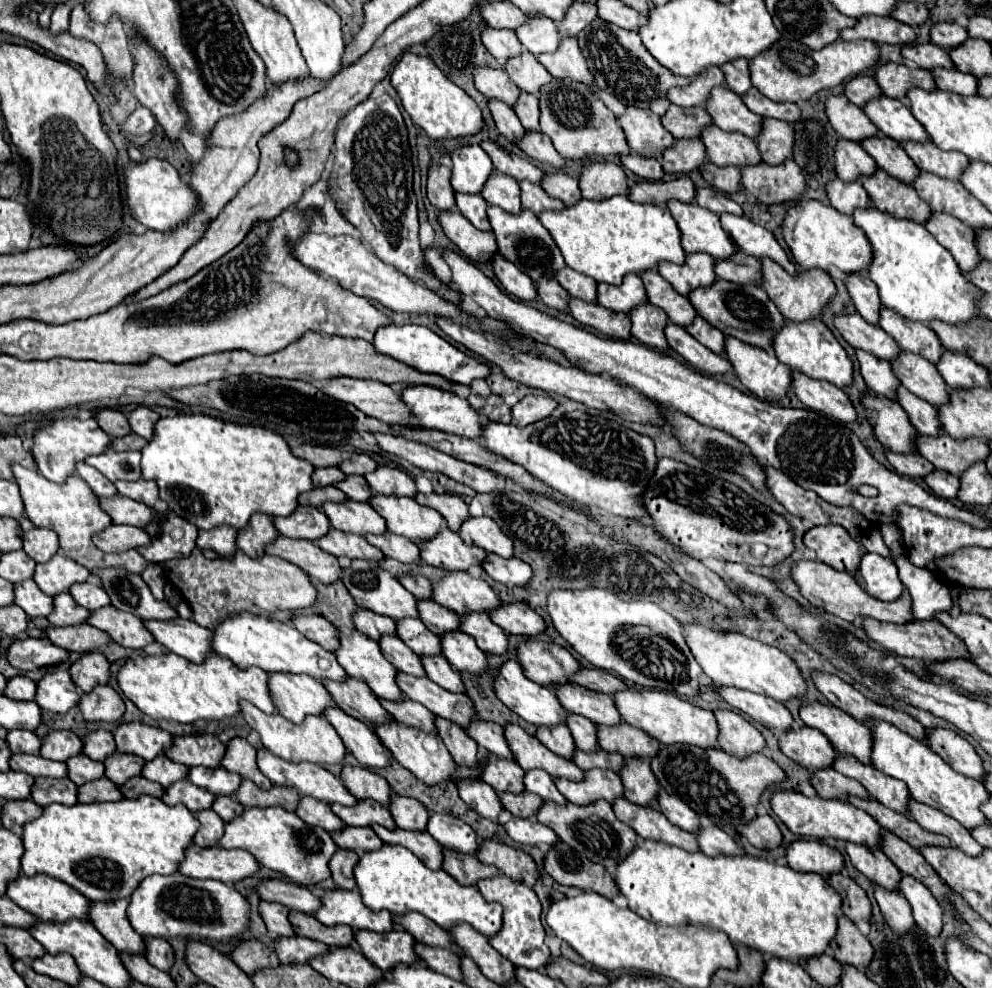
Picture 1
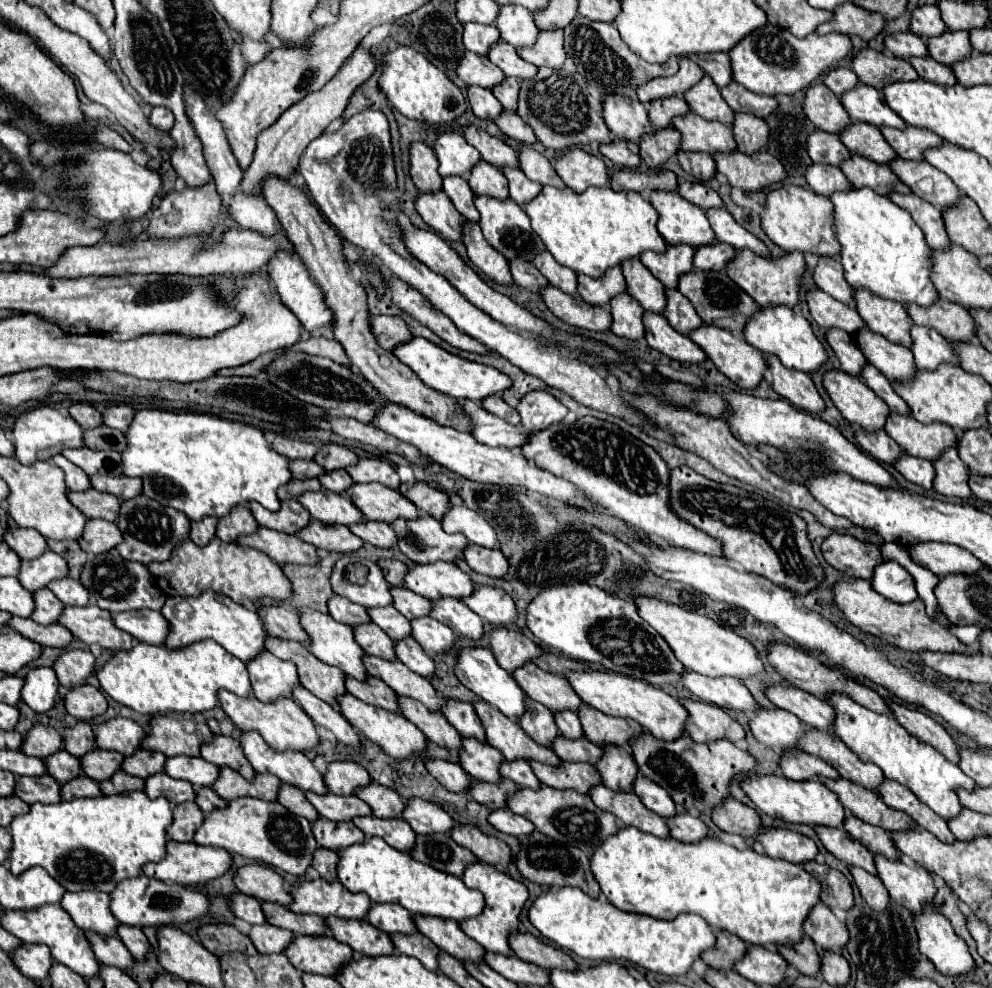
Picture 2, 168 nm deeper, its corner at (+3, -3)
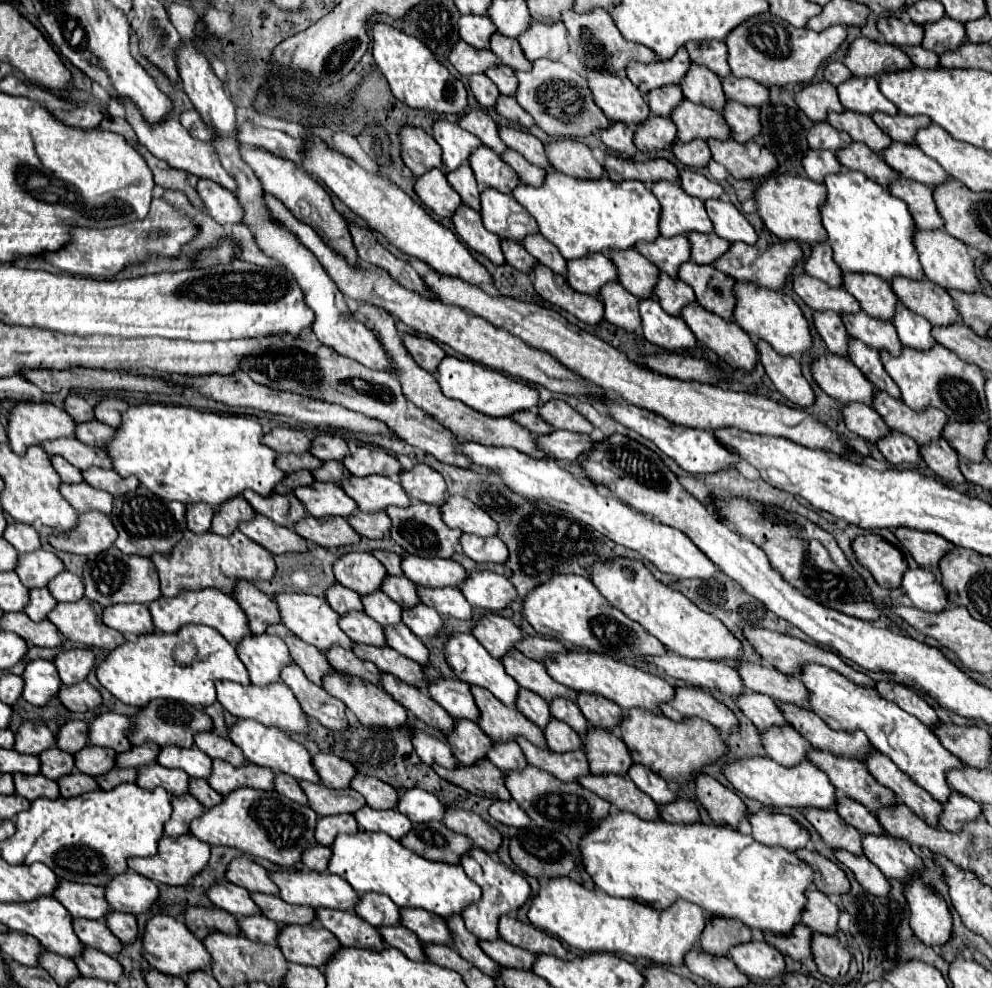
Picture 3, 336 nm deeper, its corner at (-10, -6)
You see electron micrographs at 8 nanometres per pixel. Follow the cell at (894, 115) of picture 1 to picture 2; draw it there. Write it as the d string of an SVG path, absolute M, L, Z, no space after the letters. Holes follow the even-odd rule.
M858 84L856 88L850 88L850 92L840 96L840 102L852 120L874 126L906 128L906 122L882 100L882 92L872 86Z

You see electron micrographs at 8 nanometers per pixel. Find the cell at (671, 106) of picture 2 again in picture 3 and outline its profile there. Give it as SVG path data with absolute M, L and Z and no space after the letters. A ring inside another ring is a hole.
M663 87L663 89L651 91L647 95L647 101L653 115L669 117L671 111L683 101L683 93L681 93L681 87Z

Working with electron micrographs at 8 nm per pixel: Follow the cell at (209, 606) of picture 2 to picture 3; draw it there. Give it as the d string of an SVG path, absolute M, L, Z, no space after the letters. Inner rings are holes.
M201 589L193 593L185 591L177 597L161 597L149 605L149 611L153 611L155 627L163 633L177 633L185 625L207 625L217 629L233 645L239 645L245 637L253 637L249 629L249 619L245 617L241 605L231 595L217 589Z

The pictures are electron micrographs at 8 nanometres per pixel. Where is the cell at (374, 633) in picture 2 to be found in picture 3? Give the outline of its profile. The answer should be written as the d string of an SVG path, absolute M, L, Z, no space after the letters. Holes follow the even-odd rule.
M355 613L353 615L343 615L341 617L341 629L361 645L373 645L373 647L387 647L387 637L383 627L375 621L369 619L365 613Z

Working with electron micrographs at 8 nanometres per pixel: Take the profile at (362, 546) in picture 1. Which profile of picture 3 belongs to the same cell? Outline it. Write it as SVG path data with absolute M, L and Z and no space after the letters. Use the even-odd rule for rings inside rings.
M309 515L295 525L295 531L303 539L327 549L355 545L361 541L361 535L353 531L347 519L315 519Z

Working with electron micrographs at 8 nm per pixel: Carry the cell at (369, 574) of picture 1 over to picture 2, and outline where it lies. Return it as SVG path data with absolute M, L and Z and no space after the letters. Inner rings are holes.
M352 554L342 556L332 568L330 584L336 594L346 596L348 600L366 608L392 604L390 588L382 576L382 570L378 564L366 558Z

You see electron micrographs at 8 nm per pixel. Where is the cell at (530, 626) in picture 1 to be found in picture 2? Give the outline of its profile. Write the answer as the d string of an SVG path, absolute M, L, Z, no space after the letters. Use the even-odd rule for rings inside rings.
M476 586L462 602L492 626L506 626L516 620L516 604L502 588Z

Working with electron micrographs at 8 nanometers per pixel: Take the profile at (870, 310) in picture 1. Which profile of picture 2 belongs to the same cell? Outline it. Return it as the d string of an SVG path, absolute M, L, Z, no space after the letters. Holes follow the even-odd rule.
M820 256L818 264L812 272L812 278L814 278L816 286L820 286L820 290L834 296L836 300L840 300L844 304L854 302L854 290L846 284L844 270L842 270L842 264L838 258Z

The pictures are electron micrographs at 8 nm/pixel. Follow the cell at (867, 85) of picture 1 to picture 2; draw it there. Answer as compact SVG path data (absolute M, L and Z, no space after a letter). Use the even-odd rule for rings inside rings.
M838 66L838 68L830 70L830 72L824 76L824 84L826 84L836 96L840 96L842 92L854 88L854 86L858 84L858 78L856 78L856 74L854 74L850 68Z

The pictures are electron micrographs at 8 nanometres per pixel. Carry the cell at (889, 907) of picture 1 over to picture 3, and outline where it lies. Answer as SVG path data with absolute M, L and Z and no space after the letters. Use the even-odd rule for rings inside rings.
M835 851L837 859L849 867L855 873L855 879L873 895L877 897L885 897L889 895L889 881L885 879L885 875L881 875L881 871L877 867L873 867L873 863L869 863L867 857L855 857L849 855L847 851Z

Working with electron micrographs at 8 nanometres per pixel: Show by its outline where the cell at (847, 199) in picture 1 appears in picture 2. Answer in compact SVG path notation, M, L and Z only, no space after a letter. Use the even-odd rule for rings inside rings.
M812 164L806 172L808 186L822 196L830 196L836 190L850 190L850 182L842 174L840 168L832 168L830 164Z

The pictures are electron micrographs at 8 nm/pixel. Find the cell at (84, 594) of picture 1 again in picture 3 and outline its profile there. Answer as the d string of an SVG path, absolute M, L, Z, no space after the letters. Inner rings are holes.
M63 571L61 575L57 575L57 579L49 583L49 591L57 601L79 601L85 595L83 581L69 571Z

